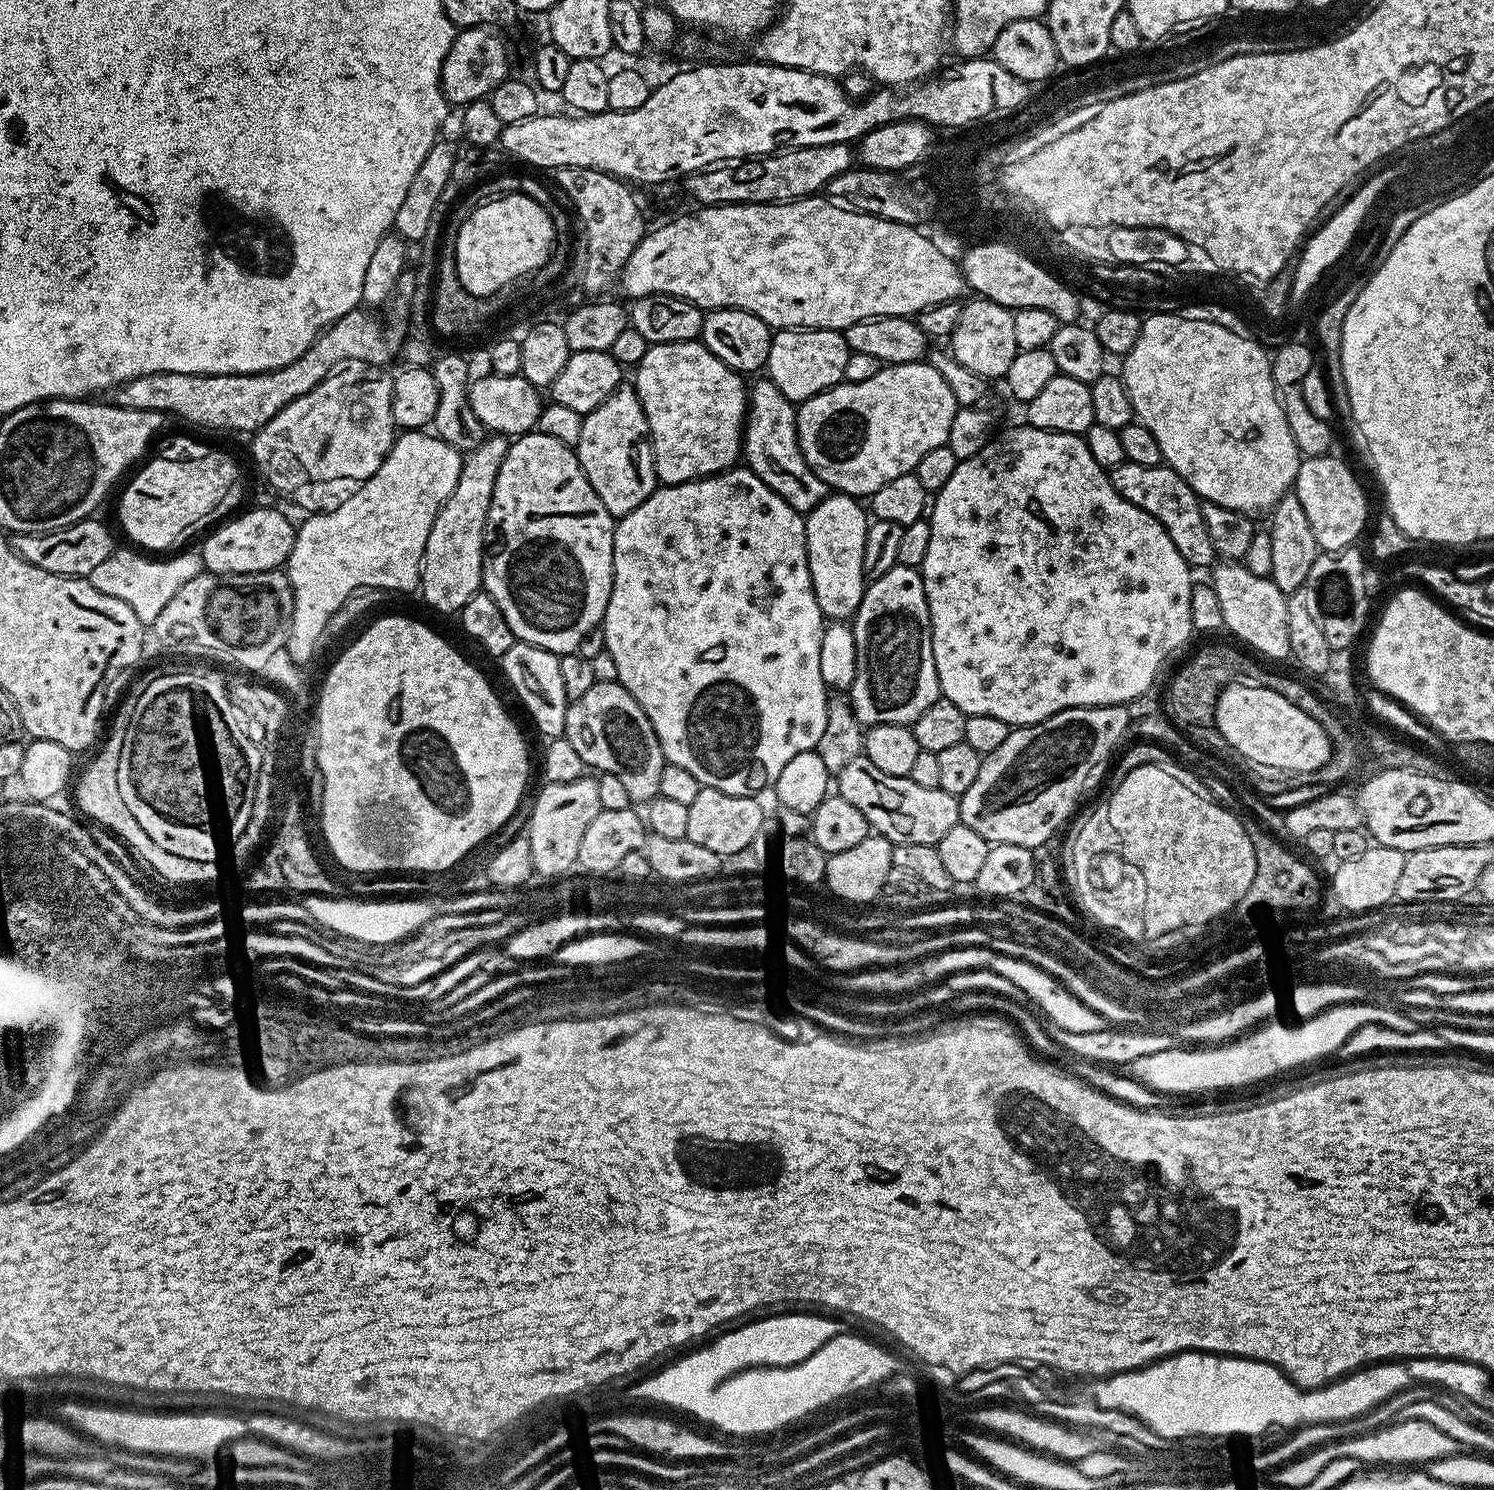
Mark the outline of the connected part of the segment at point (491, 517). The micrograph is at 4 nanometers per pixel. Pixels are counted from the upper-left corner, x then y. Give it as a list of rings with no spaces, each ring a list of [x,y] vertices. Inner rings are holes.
[[[538,430],[525,432],[524,435],[515,437],[509,443],[506,458],[502,458],[502,470],[498,470],[498,482],[494,482],[494,498],[490,498],[490,510],[484,527],[485,550],[482,588],[483,591],[490,594],[490,598],[494,598],[494,602],[498,602],[498,610],[502,610],[502,618],[506,618],[506,622],[517,641],[533,644],[542,650],[550,650],[561,657],[575,653],[582,638],[586,638],[586,634],[597,631],[601,627],[612,589],[615,533],[614,518],[606,510],[606,506],[602,506],[602,498],[598,498],[594,486],[590,486],[573,445],[558,442],[558,438],[550,438],[550,434],[542,434]]]

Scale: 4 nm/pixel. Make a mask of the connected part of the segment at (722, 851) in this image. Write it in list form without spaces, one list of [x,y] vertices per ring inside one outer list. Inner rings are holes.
[[[701,787],[698,798],[688,804],[686,839],[712,850],[716,857],[739,857],[740,853],[748,849],[750,842],[754,842],[754,834],[765,827],[764,808],[758,801],[756,796],[735,796],[722,790]]]

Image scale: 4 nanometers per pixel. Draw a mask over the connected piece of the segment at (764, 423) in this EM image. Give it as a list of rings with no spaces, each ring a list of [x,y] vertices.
[[[761,378],[756,385],[751,385],[748,407],[742,445],[742,456],[747,467],[752,469],[755,476],[762,478],[770,490],[777,492],[795,512],[812,512],[814,506],[829,496],[830,489],[826,482],[822,482],[822,478],[818,478],[818,474],[814,474],[814,470],[810,470],[800,449],[796,433],[797,405],[784,397],[774,381]]]

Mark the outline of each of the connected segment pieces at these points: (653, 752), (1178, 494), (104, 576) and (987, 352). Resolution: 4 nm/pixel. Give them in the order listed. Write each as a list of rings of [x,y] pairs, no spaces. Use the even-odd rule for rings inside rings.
[[[619,680],[597,681],[586,694],[582,694],[582,698],[569,703],[564,736],[570,746],[578,750],[585,766],[597,768],[597,773],[614,774],[614,778],[619,778],[633,802],[651,802],[660,796],[666,761],[658,734],[654,734],[646,710],[638,706],[634,694],[623,688]]]
[[[1125,460],[1123,464],[1111,469],[1110,475],[1114,490],[1118,490],[1118,494],[1122,494],[1126,502],[1134,502],[1134,506],[1146,510],[1146,514],[1162,522],[1166,534],[1170,534],[1170,542],[1178,546],[1178,554],[1182,554],[1184,561],[1193,569],[1208,567],[1211,569],[1217,563],[1214,542],[1210,542],[1210,530],[1206,530],[1206,518],[1202,518],[1202,501],[1173,468],[1138,466]]]
[[[113,550],[110,558],[101,562],[87,579],[94,586],[94,590],[126,602],[126,606],[130,606],[130,610],[138,614],[141,624],[152,626],[155,625],[158,614],[162,614],[166,602],[170,602],[170,598],[174,598],[174,594],[178,594],[178,590],[182,590],[182,586],[186,586],[190,578],[201,575],[202,561],[199,551],[196,550],[184,552],[181,556],[169,555],[167,558],[153,558],[151,555],[136,552]]]
[[[972,298],[960,309],[958,326],[950,338],[950,354],[966,370],[974,370],[974,374],[985,378],[992,376],[1007,377],[1010,362],[1014,362],[1018,351],[1014,342],[1013,309],[998,306],[998,302],[990,302],[983,298]]]

